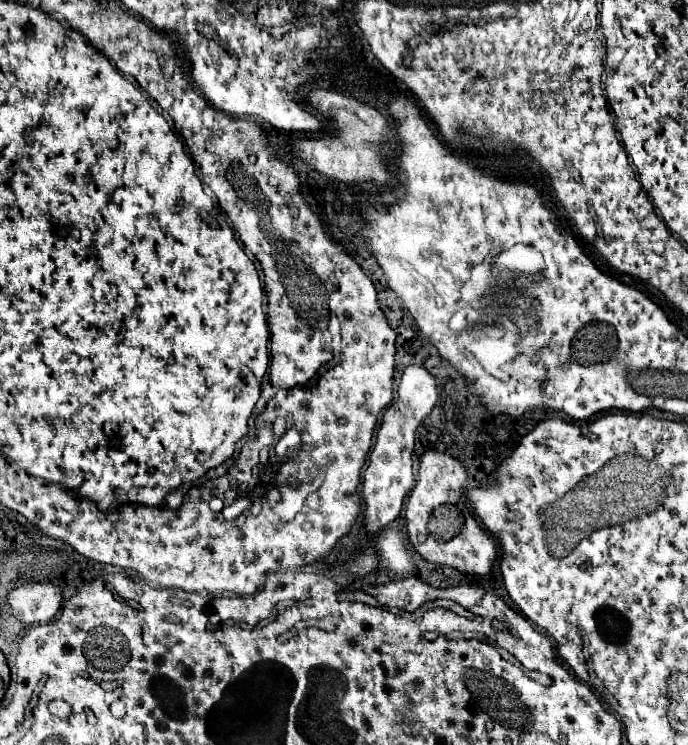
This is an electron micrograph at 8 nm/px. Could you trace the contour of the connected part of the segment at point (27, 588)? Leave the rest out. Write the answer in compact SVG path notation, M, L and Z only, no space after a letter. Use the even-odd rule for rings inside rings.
M28 582L8 592L6 604L10 614L22 624L44 624L50 622L62 602L62 592L54 584Z

